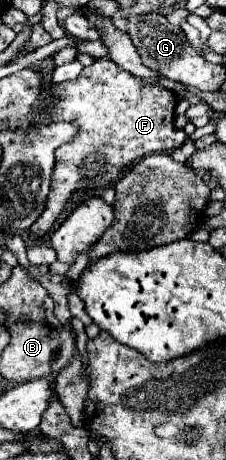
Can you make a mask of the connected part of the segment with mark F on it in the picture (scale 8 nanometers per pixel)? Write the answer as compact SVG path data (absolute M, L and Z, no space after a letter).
M107 57L93 61L75 81L53 85L51 93L55 97L55 107L45 107L45 121L75 121L79 123L79 133L73 143L57 149L47 205L31 227L31 233L37 237L43 237L51 229L73 191L101 191L107 183L119 179L121 171L135 161L145 155L177 149L187 139L185 131L173 125L177 105L175 93L159 85L143 83Z

